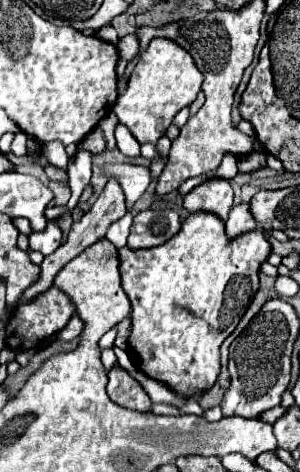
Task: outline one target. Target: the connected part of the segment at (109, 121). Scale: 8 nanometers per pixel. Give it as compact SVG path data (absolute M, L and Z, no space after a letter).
M110 112L110 114L108 114L98 126L104 130L104 136L106 136L108 148L116 148L116 140L114 140L114 128L118 126L118 118L116 118L116 114Z

